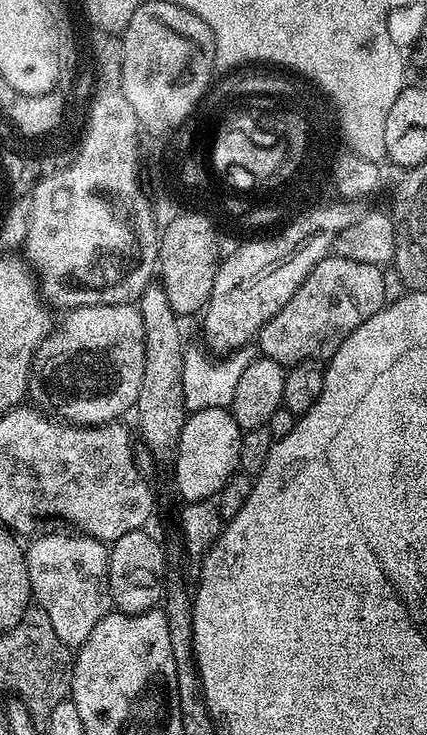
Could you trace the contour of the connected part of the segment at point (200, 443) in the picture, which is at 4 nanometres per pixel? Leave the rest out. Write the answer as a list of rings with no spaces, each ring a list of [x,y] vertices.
[[[207,408],[191,413],[182,426],[174,457],[176,488],[181,501],[193,504],[219,497],[222,486],[226,486],[231,476],[237,475],[241,446],[242,429],[228,408]]]

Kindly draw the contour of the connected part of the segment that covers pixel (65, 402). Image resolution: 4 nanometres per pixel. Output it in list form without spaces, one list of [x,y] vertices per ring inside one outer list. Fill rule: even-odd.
[[[135,303],[82,306],[65,316],[68,317],[49,331],[32,357],[27,399],[40,412],[66,424],[95,426],[119,421],[119,416],[133,411],[138,390],[142,390],[144,327],[139,307]]]

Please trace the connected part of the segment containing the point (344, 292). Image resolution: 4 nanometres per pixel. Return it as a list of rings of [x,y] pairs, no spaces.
[[[329,254],[317,262],[314,270],[298,286],[294,298],[260,327],[260,352],[274,362],[291,366],[307,360],[327,362],[334,353],[378,310],[384,307],[383,274],[375,264],[354,262]]]

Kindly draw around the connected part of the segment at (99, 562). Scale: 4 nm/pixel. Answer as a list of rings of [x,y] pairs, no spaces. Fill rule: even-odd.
[[[52,532],[44,535],[37,535],[30,543],[33,544],[26,548],[32,598],[35,607],[46,610],[58,638],[76,650],[90,638],[90,630],[114,608],[108,585],[109,545],[83,534],[63,536],[60,532]]]

